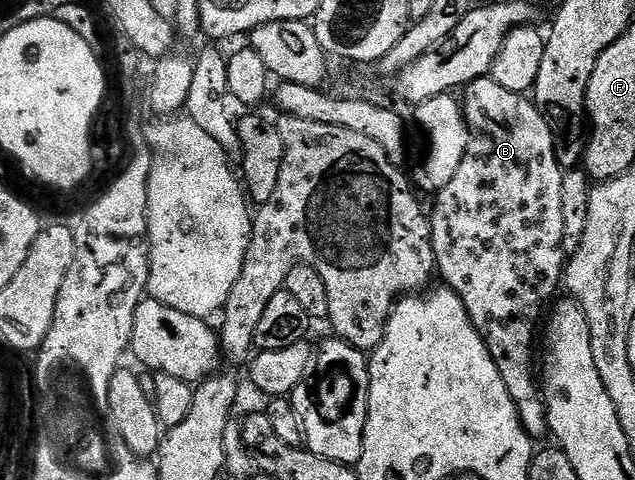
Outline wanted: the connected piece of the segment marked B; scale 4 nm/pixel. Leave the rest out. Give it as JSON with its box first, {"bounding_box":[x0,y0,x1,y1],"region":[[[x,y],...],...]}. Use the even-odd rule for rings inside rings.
{"bounding_box":[429,76,568,439],"region":[[[491,76],[476,79],[472,84],[465,86],[464,92],[460,97],[462,103],[462,114],[466,121],[466,146],[463,151],[460,165],[456,167],[456,175],[452,175],[452,183],[448,187],[437,190],[434,201],[434,213],[429,214],[430,219],[430,238],[432,239],[432,251],[434,252],[434,263],[437,272],[442,273],[445,288],[451,289],[464,303],[476,331],[484,339],[484,343],[490,349],[492,359],[500,371],[500,379],[504,379],[504,387],[508,387],[508,395],[512,395],[512,403],[516,403],[518,417],[522,420],[524,431],[531,439],[546,437],[550,431],[550,424],[546,418],[546,402],[542,400],[542,391],[539,378],[534,378],[534,328],[543,320],[542,304],[545,301],[555,300],[554,292],[558,285],[564,281],[564,266],[568,261],[568,253],[562,250],[562,240],[566,237],[566,193],[562,190],[562,176],[564,170],[558,161],[558,150],[556,148],[556,138],[554,130],[538,106],[534,104],[529,96],[510,91],[502,87],[500,83],[493,80]]]}

